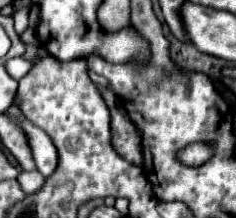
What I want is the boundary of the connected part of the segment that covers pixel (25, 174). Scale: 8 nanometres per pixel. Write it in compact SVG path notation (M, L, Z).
M22 171L18 175L18 183L26 195L34 195L44 187L44 177L38 171Z

